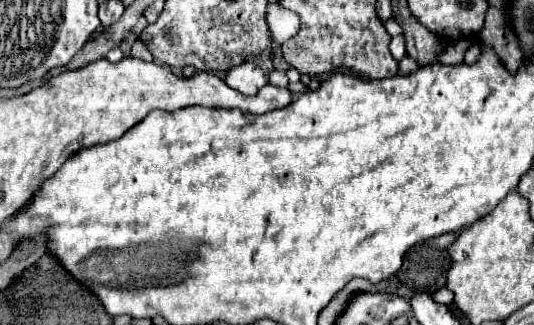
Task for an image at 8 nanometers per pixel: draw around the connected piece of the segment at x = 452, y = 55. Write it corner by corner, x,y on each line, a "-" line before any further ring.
461,39
461,41
453,43
453,45
447,45
445,51
439,55
439,63
445,63
445,65
461,63
469,45
473,45
473,43
467,43
467,39

